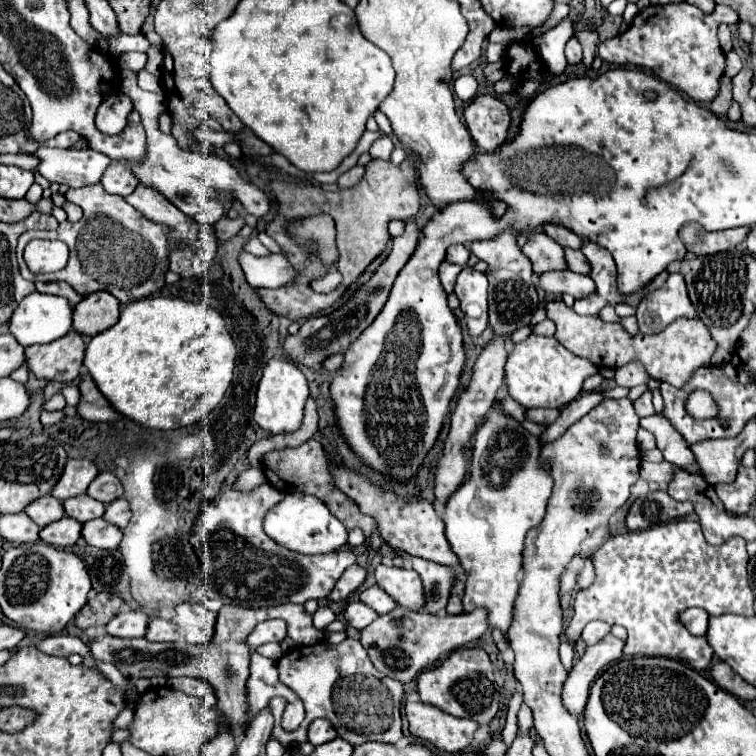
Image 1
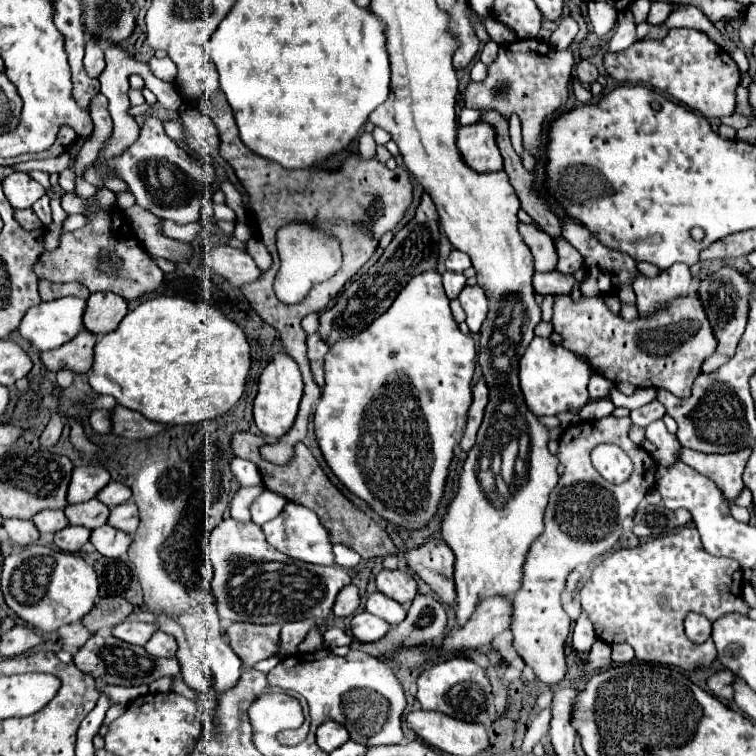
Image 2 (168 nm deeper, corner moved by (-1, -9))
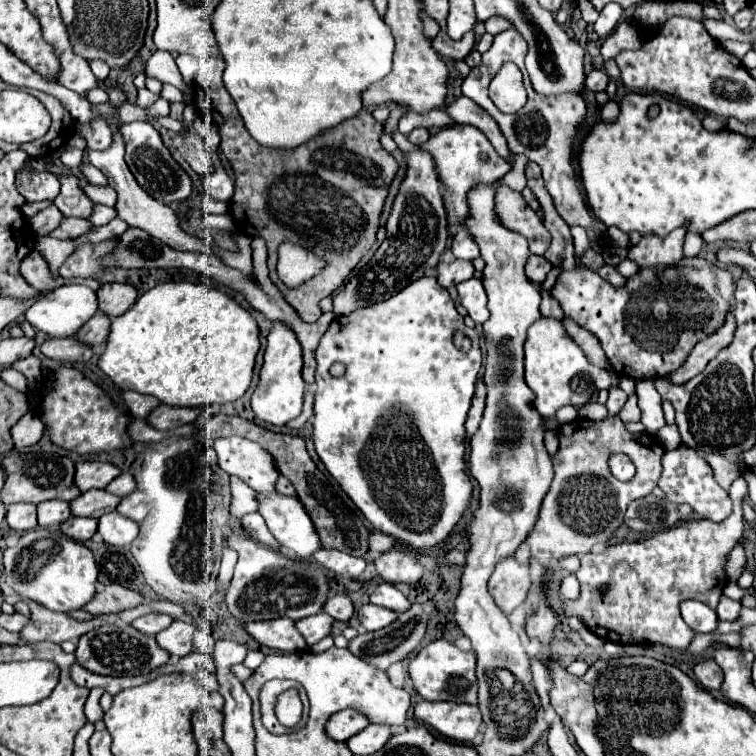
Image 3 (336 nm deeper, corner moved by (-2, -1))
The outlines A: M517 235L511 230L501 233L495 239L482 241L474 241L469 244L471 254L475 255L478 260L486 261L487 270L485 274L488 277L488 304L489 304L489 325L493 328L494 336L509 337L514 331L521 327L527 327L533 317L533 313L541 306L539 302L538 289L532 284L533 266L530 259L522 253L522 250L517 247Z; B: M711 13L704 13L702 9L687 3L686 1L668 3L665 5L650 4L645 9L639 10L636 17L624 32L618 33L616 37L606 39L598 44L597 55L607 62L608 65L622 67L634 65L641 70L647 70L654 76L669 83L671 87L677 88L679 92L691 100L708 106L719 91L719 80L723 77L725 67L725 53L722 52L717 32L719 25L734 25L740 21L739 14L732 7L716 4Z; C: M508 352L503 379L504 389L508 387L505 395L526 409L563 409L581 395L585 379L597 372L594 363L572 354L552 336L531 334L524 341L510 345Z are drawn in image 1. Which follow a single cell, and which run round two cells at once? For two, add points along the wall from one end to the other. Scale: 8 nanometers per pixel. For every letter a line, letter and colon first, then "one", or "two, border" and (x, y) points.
A: one
B: one
C: one

